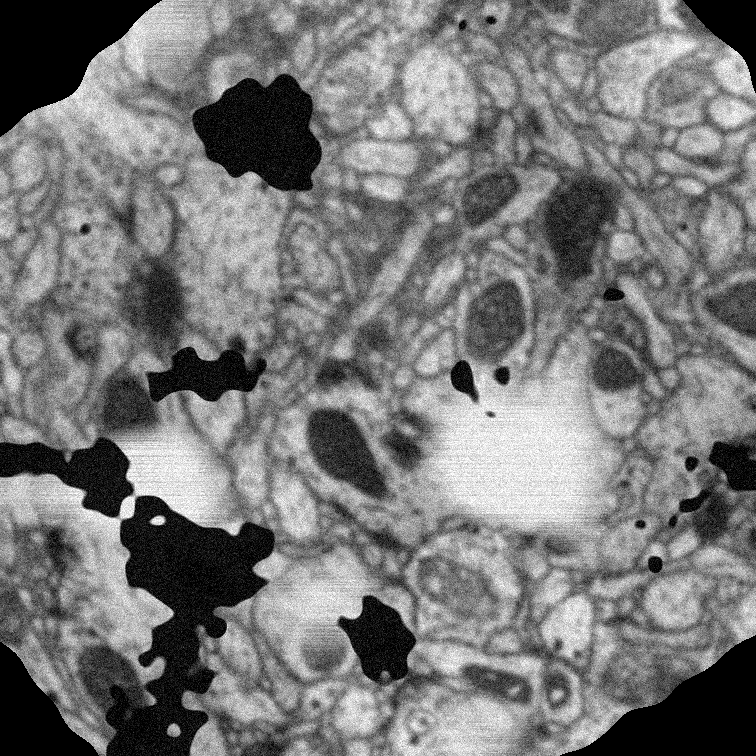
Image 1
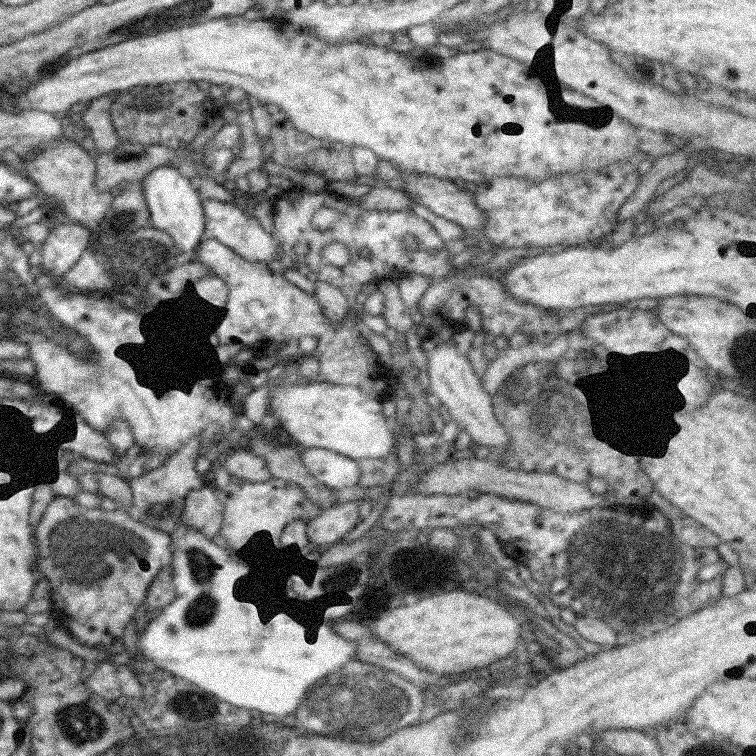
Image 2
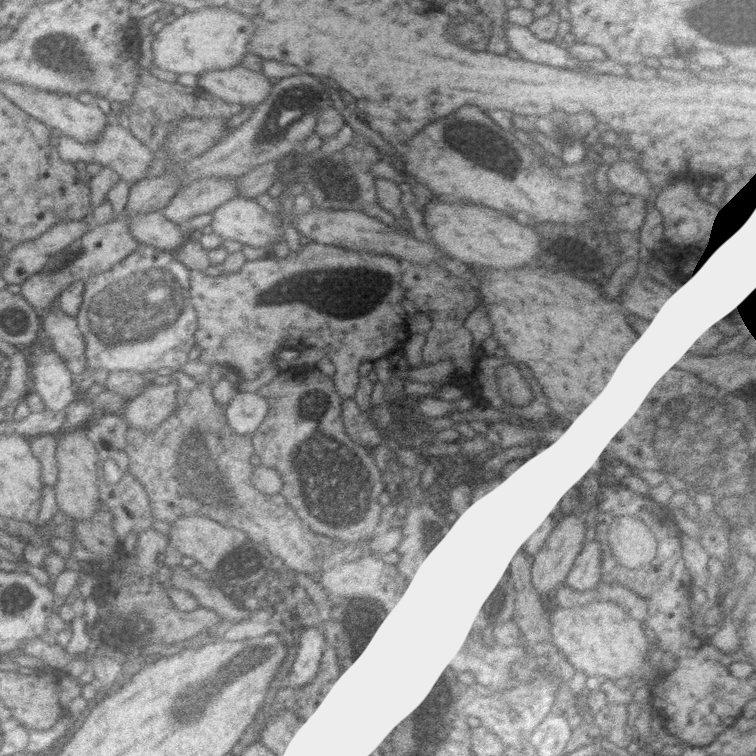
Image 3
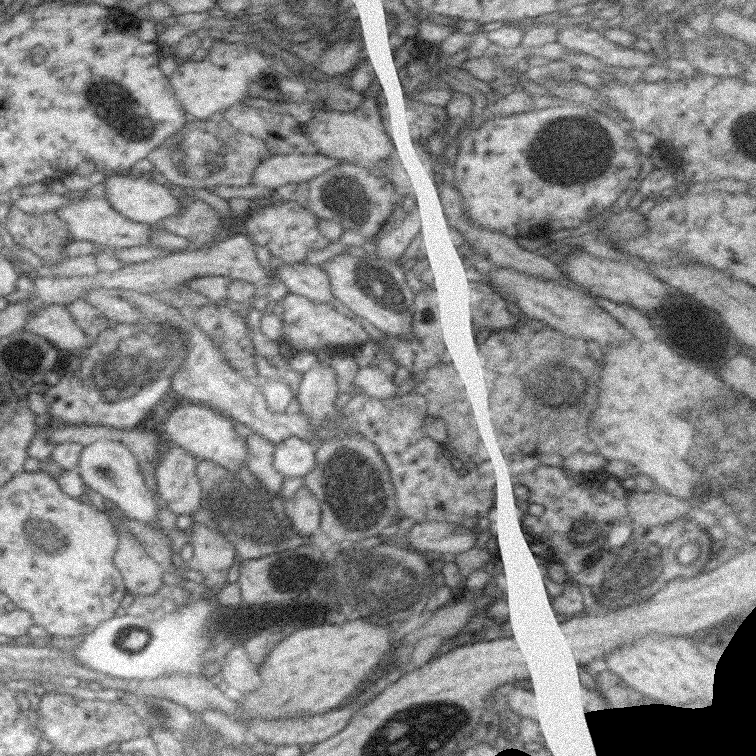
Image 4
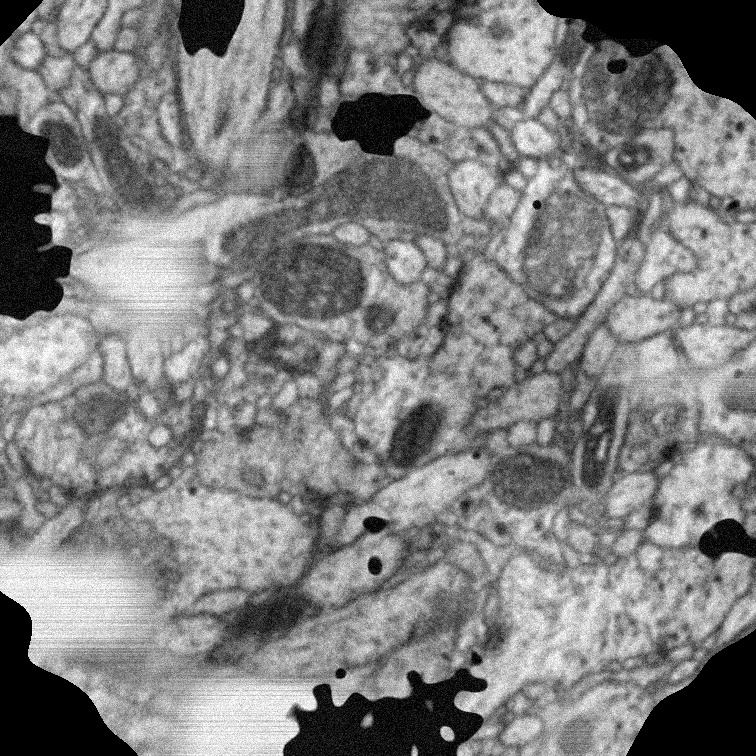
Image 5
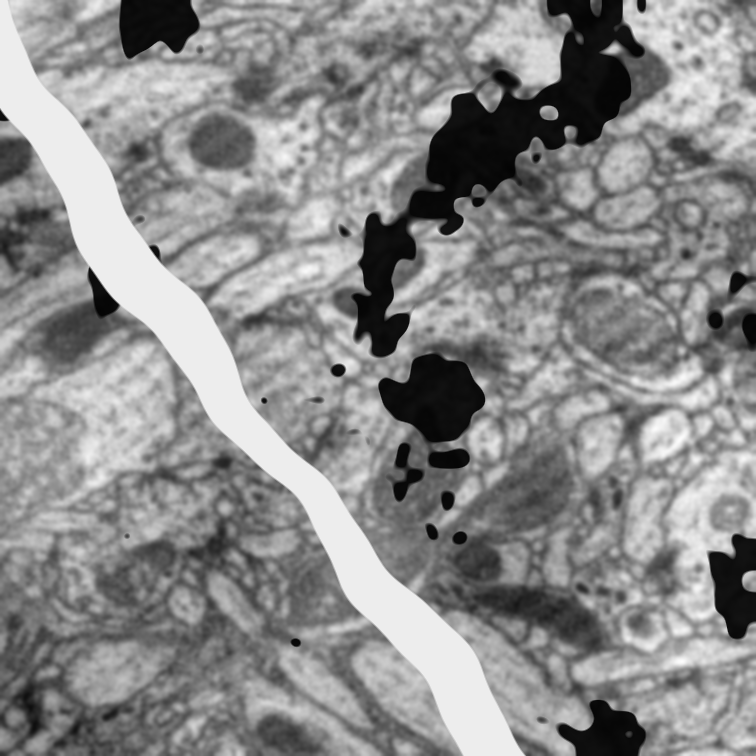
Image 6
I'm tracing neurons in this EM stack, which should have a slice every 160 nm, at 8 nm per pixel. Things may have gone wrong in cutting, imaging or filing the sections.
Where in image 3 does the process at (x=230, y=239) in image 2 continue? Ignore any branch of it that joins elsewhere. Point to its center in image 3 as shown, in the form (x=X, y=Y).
(x=83, y=122)

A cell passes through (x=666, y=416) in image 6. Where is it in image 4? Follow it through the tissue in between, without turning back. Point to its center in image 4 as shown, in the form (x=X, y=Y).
(x=107, y=467)

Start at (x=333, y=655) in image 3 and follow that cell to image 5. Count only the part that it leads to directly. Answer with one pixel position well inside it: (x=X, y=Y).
(x=138, y=118)

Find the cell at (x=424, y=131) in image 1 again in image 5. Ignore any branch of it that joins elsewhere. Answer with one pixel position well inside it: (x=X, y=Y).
(x=32, y=361)

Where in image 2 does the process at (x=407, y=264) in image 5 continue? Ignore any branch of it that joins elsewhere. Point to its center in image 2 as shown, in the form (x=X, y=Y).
(x=334, y=470)

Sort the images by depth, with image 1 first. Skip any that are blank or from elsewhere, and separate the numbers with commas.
1, 3, 5, 6, 4, 2

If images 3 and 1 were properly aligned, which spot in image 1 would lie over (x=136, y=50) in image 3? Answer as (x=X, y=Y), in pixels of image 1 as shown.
(x=263, y=726)

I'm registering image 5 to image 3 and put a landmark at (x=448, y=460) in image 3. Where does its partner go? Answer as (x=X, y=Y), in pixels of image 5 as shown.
(x=242, y=377)

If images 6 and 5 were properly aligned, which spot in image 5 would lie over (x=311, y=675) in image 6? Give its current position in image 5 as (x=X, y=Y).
(x=146, y=216)

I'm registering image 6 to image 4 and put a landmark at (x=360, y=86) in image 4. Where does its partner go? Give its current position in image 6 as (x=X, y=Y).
(x=409, y=65)

